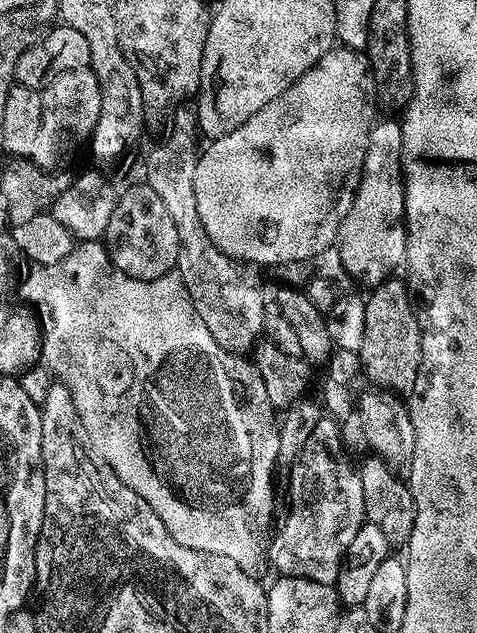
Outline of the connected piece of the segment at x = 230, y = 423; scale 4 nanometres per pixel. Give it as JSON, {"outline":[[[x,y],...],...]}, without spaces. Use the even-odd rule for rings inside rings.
{"outline":[[[85,241],[74,246],[73,260],[75,259],[75,285],[71,281],[54,281],[51,277],[27,277],[22,278],[21,289],[23,285],[23,297],[32,306],[40,305],[43,308],[43,317],[41,313],[41,357],[49,368],[55,372],[54,376],[69,389],[69,395],[73,397],[73,407],[77,407],[77,415],[79,422],[83,428],[83,436],[86,444],[93,450],[94,456],[98,458],[102,464],[110,467],[111,470],[119,476],[133,491],[137,491],[137,495],[141,495],[141,499],[145,499],[145,503],[149,503],[149,507],[153,507],[153,511],[157,515],[157,519],[161,519],[161,523],[165,523],[165,527],[169,531],[169,535],[173,535],[173,539],[177,539],[177,543],[181,543],[190,549],[200,549],[206,553],[220,553],[229,559],[233,559],[233,563],[237,563],[237,567],[241,567],[241,571],[245,571],[245,575],[256,579],[262,578],[263,572],[269,569],[269,549],[257,534],[251,530],[251,524],[254,523],[255,509],[247,502],[247,493],[267,493],[271,489],[271,476],[277,470],[277,462],[279,460],[279,421],[277,413],[275,417],[276,406],[269,399],[269,391],[265,391],[265,383],[261,383],[261,375],[259,370],[246,356],[231,353],[225,347],[221,347],[221,343],[217,343],[217,339],[213,339],[213,335],[209,335],[209,327],[205,327],[205,323],[201,323],[201,315],[197,315],[197,311],[193,307],[193,303],[189,299],[189,291],[185,291],[185,283],[174,272],[166,273],[164,277],[158,277],[152,281],[142,281],[141,279],[133,279],[126,277],[111,261],[106,248],[99,241]]]}

